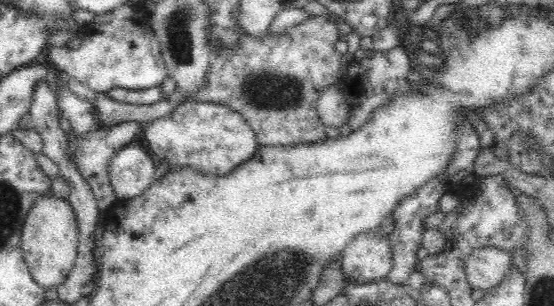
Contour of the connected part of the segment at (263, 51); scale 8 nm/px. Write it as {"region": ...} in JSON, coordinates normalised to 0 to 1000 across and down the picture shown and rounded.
{"region":[[[563,56],[543,72],[505,124],[480,111],[475,127],[442,108],[426,163],[401,163],[384,176],[375,235],[375,271],[357,294],[343,330],[401,340],[430,366],[458,428],[464,471],[495,477],[531,477],[531,471],[570,467],[590,451],[587,405],[572,366],[572,330],[588,281],[616,258],[614,219],[621,183],[603,167],[603,144],[612,134],[606,75],[590,56]]]}

